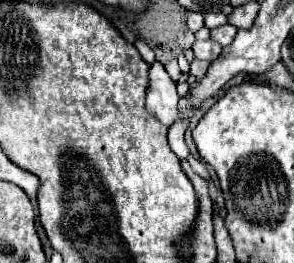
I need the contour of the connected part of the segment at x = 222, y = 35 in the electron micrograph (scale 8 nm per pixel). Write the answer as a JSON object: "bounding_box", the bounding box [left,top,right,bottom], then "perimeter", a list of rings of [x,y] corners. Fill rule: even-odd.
{"bounding_box":[212,25,236,47],"perimeter":[[[220,25],[212,29],[212,39],[218,41],[222,47],[226,47],[236,35],[236,27],[234,25]]]}

